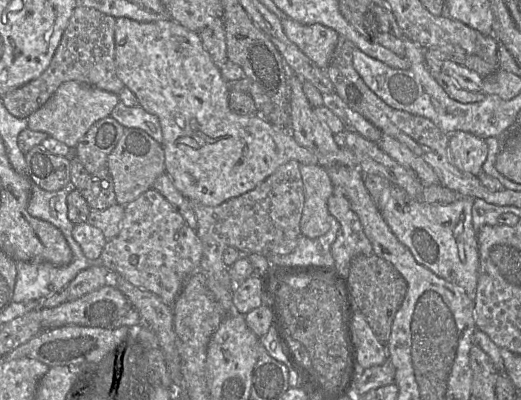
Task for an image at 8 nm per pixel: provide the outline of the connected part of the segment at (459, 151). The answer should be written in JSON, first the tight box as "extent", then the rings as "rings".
{"extent":[448,131,487,176],"rings":[[[457,131],[449,136],[448,156],[460,171],[477,176],[487,158],[486,141],[469,132]]]}

